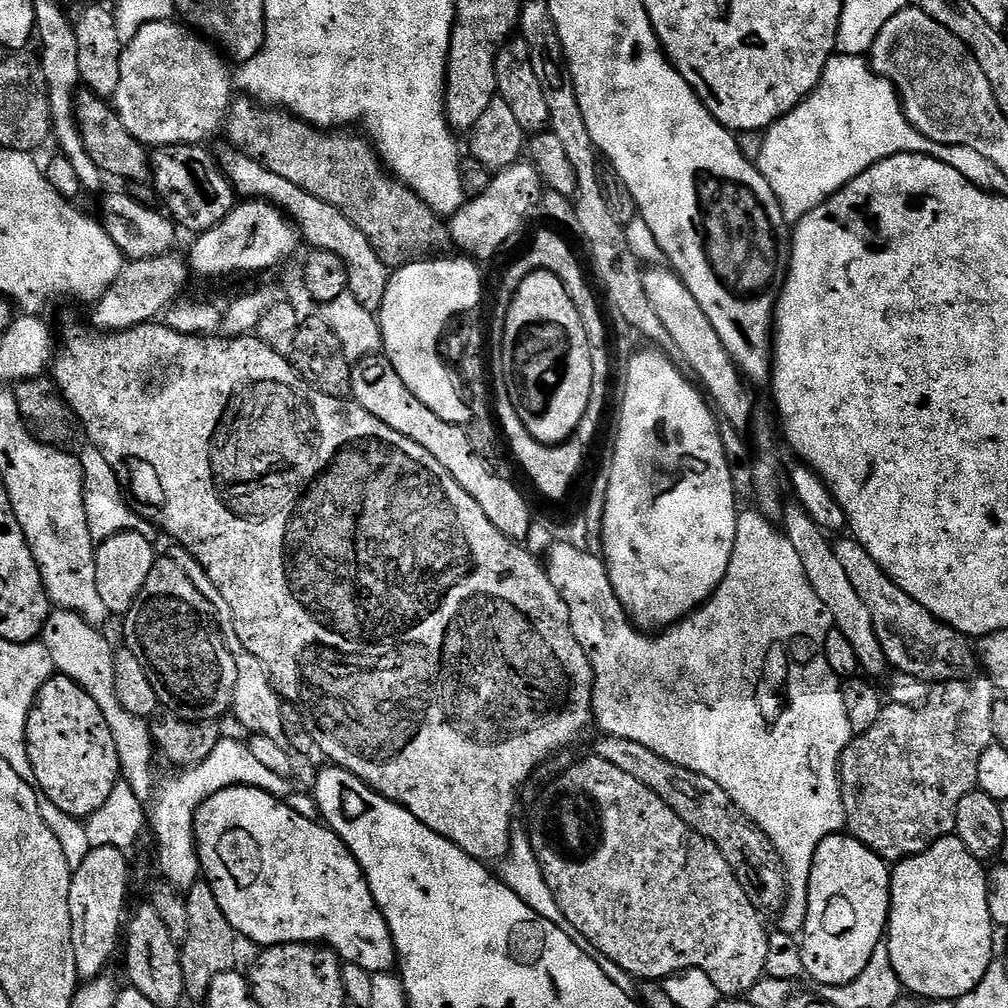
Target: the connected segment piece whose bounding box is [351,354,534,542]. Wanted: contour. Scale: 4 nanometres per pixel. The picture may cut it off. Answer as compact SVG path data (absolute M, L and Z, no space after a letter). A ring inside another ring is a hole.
M377 354L355 361L352 366L352 394L351 399L361 404L378 422L386 422L390 430L398 430L410 442L418 442L422 450L426 450L446 469L446 474L482 506L482 514L498 526L503 536L508 536L517 542L524 542L527 531L534 515L533 509L528 509L528 500L515 488L515 483L506 478L498 478L489 468L484 466L482 458L474 454L474 446L470 446L467 427L450 422L442 422L434 410L426 410L410 390L406 390L406 382L398 378L398 370L388 362L387 356Z

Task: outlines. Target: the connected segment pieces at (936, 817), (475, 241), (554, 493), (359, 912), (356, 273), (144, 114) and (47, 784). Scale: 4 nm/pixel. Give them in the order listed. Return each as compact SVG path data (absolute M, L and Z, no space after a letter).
M976 674L971 678L937 683L929 691L928 701L914 708L891 702L885 703L882 714L878 714L878 722L874 722L874 726L870 726L870 730L861 732L852 739L848 744L848 749L840 757L840 793L844 799L844 818L850 835L855 840L861 840L868 848L873 848L883 860L889 862L907 860L908 857L916 856L919 852L931 848L932 844L938 842L943 836L953 835L956 831L958 802L962 802L962 798L966 798L966 794L970 794L977 787L978 762L984 751L994 742L992 738L992 707L997 699L996 685L988 679L987 675Z
M517 162L495 173L486 194L465 199L462 207L450 217L453 245L477 261L490 259L523 226L524 219L533 215L541 195L541 178L530 162Z
M505 378L492 380L492 394L494 400L496 396L494 414L505 438L509 453L514 460L515 458L517 460L515 460L515 463L524 468L527 476L544 497L550 500L562 499L569 492L570 486L584 462L586 449L580 445L576 437L565 440L560 445L540 443L533 438L533 435L526 430L526 426L522 425L522 420L518 418L517 411L514 410L513 403L510 402L509 390L505 386Z
M237 786L227 788L218 794L208 796L206 802L196 811L196 849L200 855L200 867L206 883L214 890L214 898L218 898L218 906L222 906L222 914L230 922L230 926L241 937L253 940L259 946L273 944L321 944L332 949L341 961L349 964L360 964L373 974L388 974L397 967L398 957L392 935L388 929L382 910L374 902L374 894L370 894L370 886L364 877L364 871L358 866L354 854L338 838L338 834L323 823L306 818L293 810L291 803L285 802L279 796L271 796L257 788Z
M224 142L220 149L215 149L214 155L216 163L224 171L224 177L232 183L232 189L236 191L237 197L244 200L263 200L264 203L280 209L285 216L294 218L301 241L305 245L309 244L307 247L317 252L338 254L338 258L346 262L347 292L354 294L355 300L366 306L366 310L379 313L386 298L390 269L382 262L382 258L378 258L366 234L362 234L362 230L358 230L358 226L354 226L354 222L350 222L350 218L346 218L342 210L330 206L330 202L322 202L322 198L314 198L314 194L306 194L302 186L294 186L294 182L274 174L264 164L259 164L254 158L232 147L231 143Z
M172 20L162 23L147 23L146 26L142 26L141 30L136 32L131 42L125 45L124 52L120 56L118 90L112 97L112 104L119 118L122 119L122 124L126 126L126 130L130 131L130 134L134 135L134 138L138 138L140 143L148 148L203 143L204 139L212 135L219 125L220 127L223 125L234 98L234 78L230 68L228 72L225 62L220 58L221 53L203 37L194 33L189 27L185 25L182 25L182 27L176 23Z
M53 675L40 688L28 715L26 742L34 766L35 787L58 810L77 818L93 816L121 779L114 734L98 710L98 702L70 678Z

